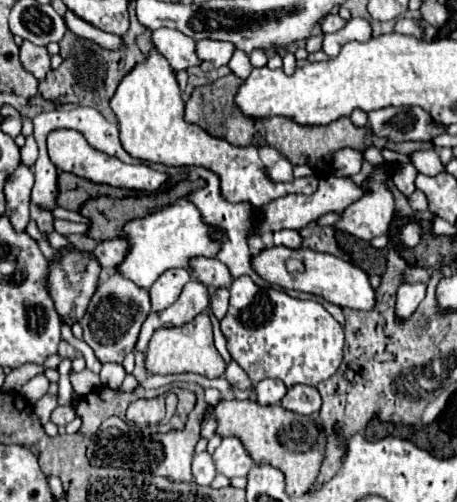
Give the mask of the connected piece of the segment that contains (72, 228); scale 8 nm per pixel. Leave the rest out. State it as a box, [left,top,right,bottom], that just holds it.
[53,219,88,235]

